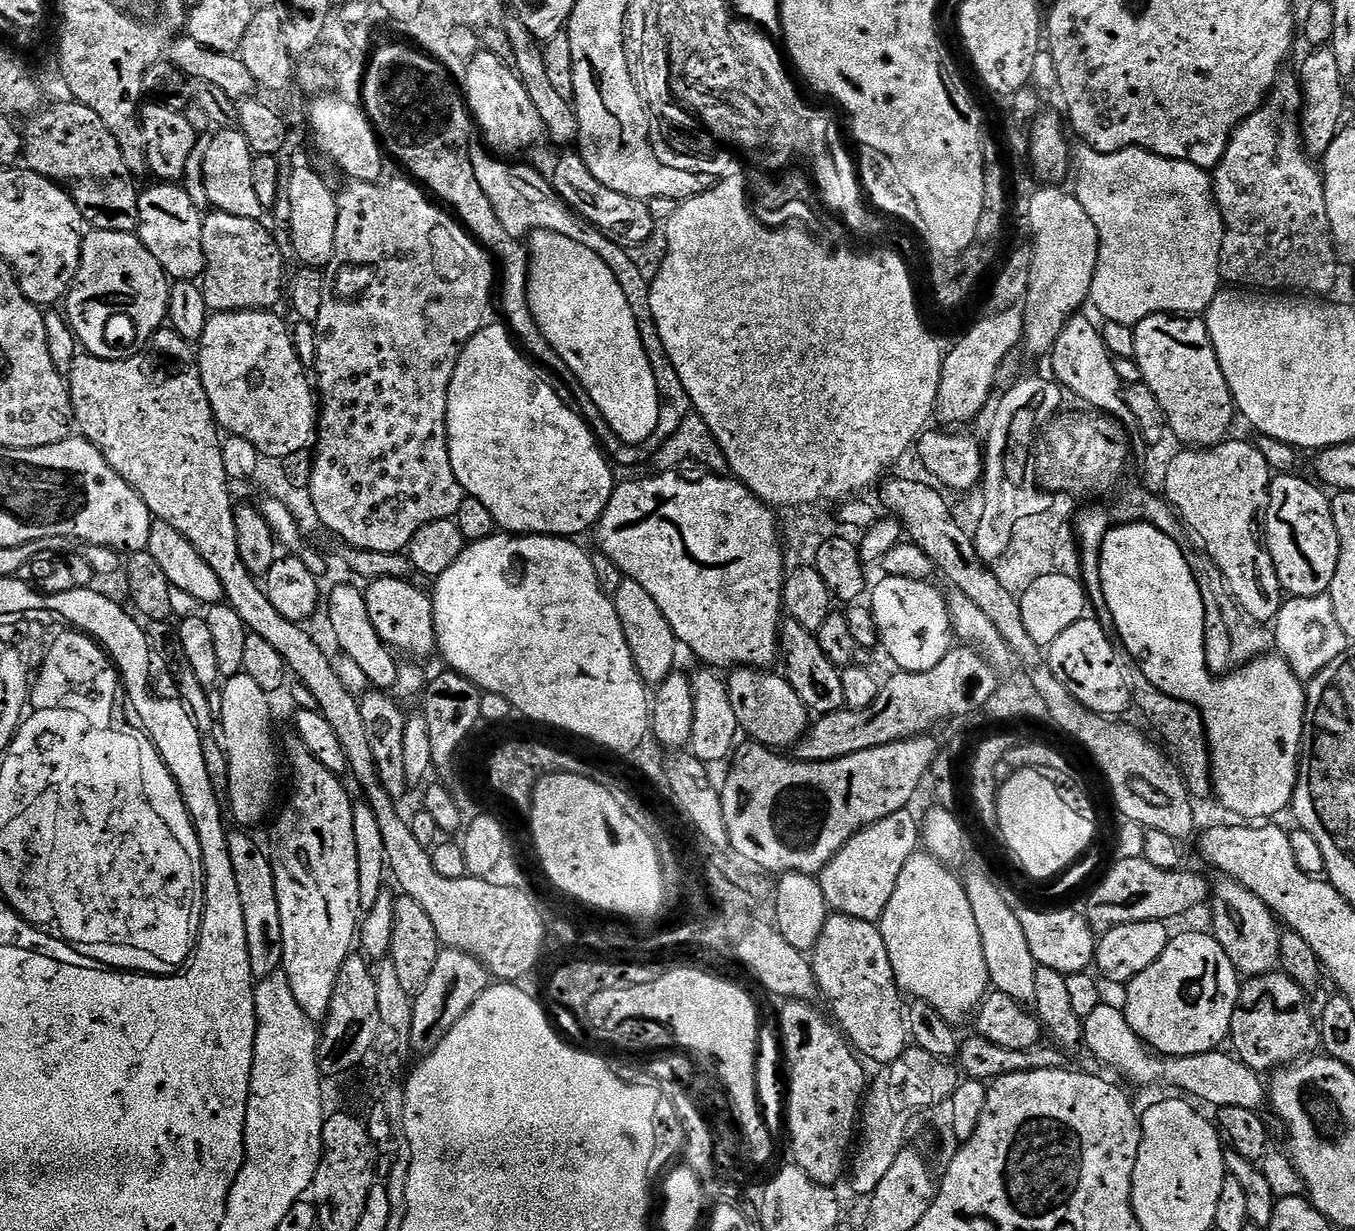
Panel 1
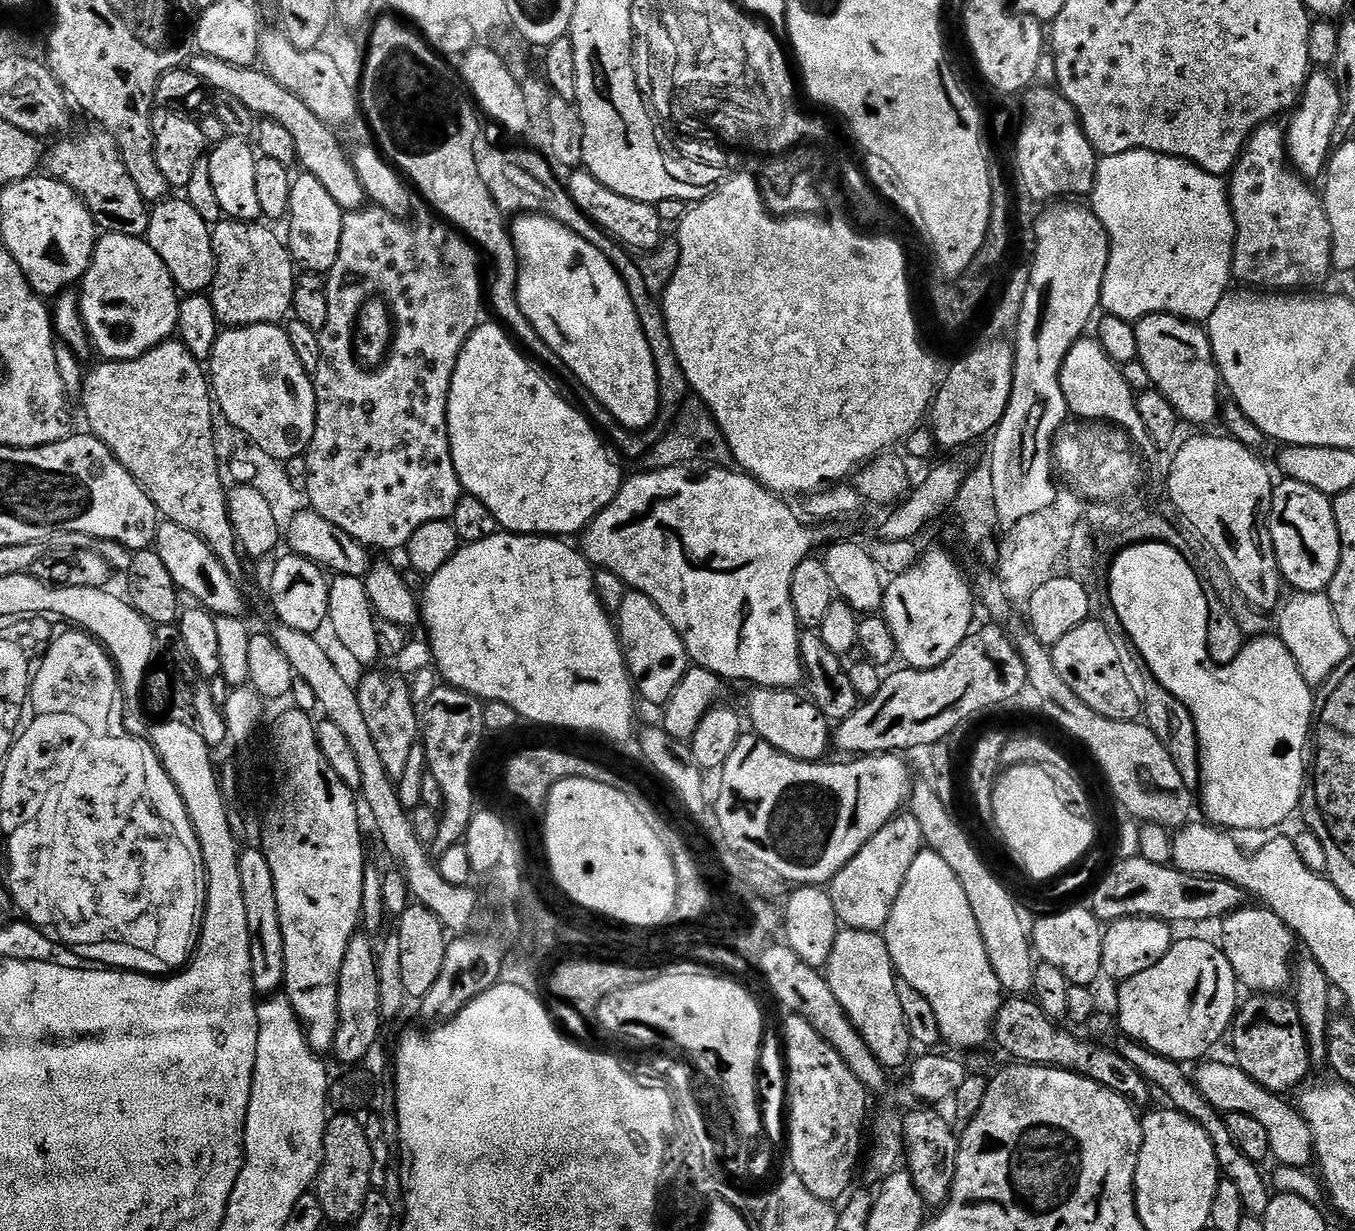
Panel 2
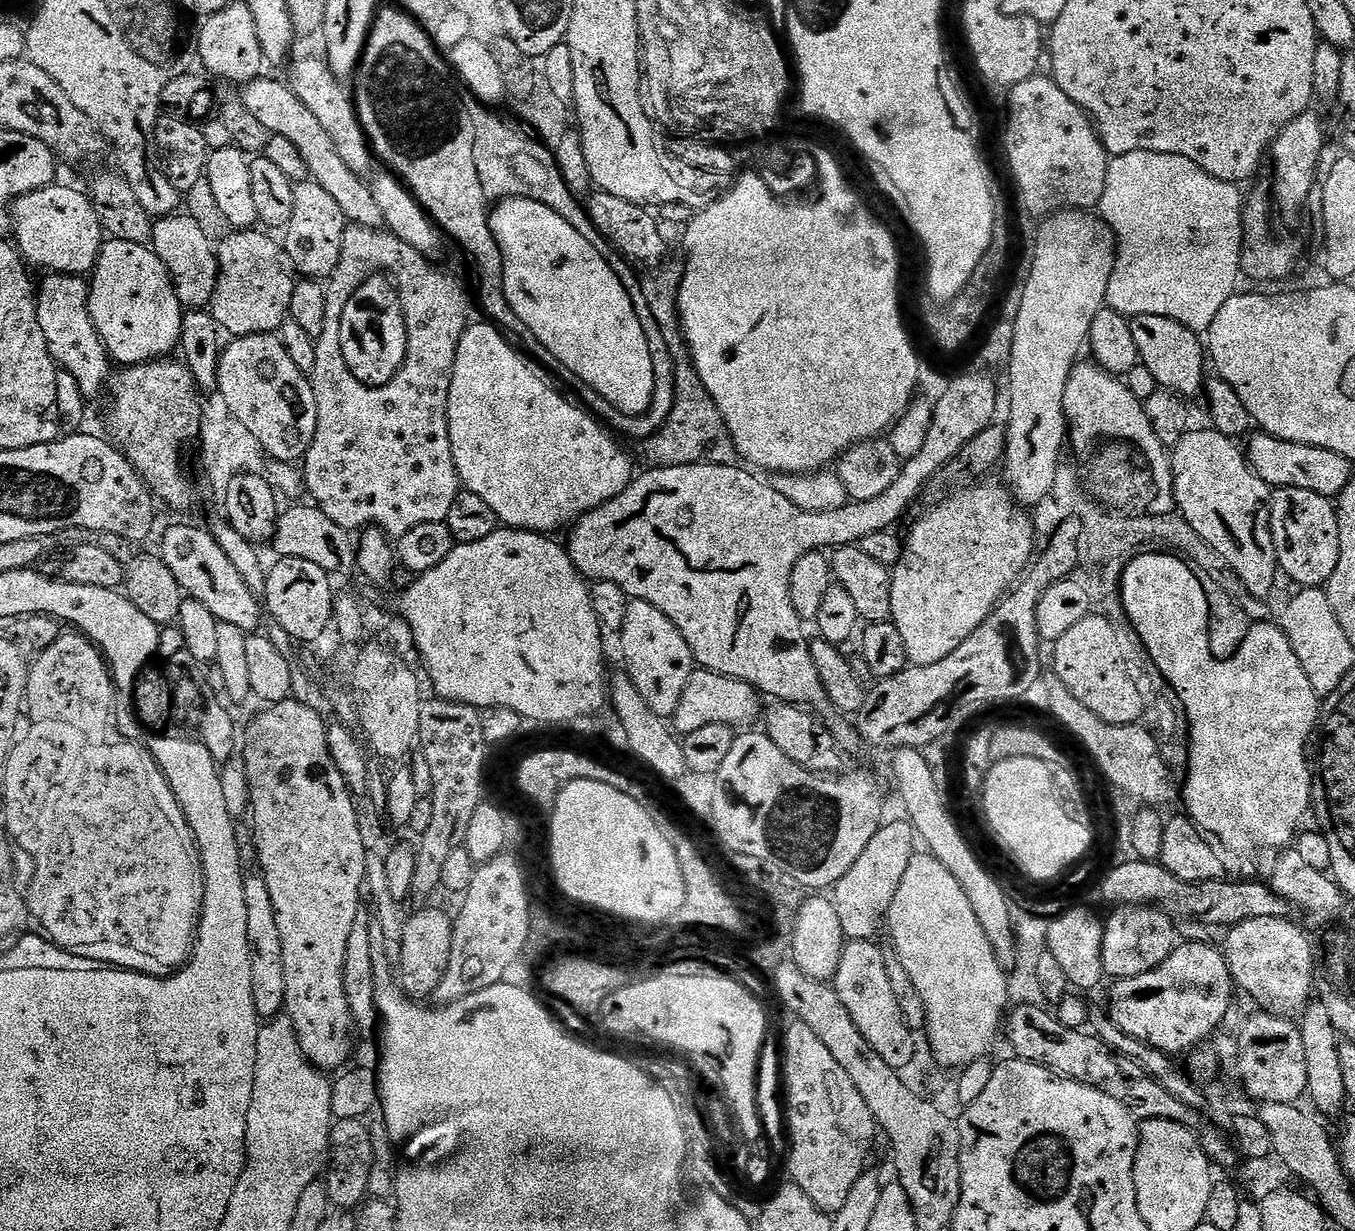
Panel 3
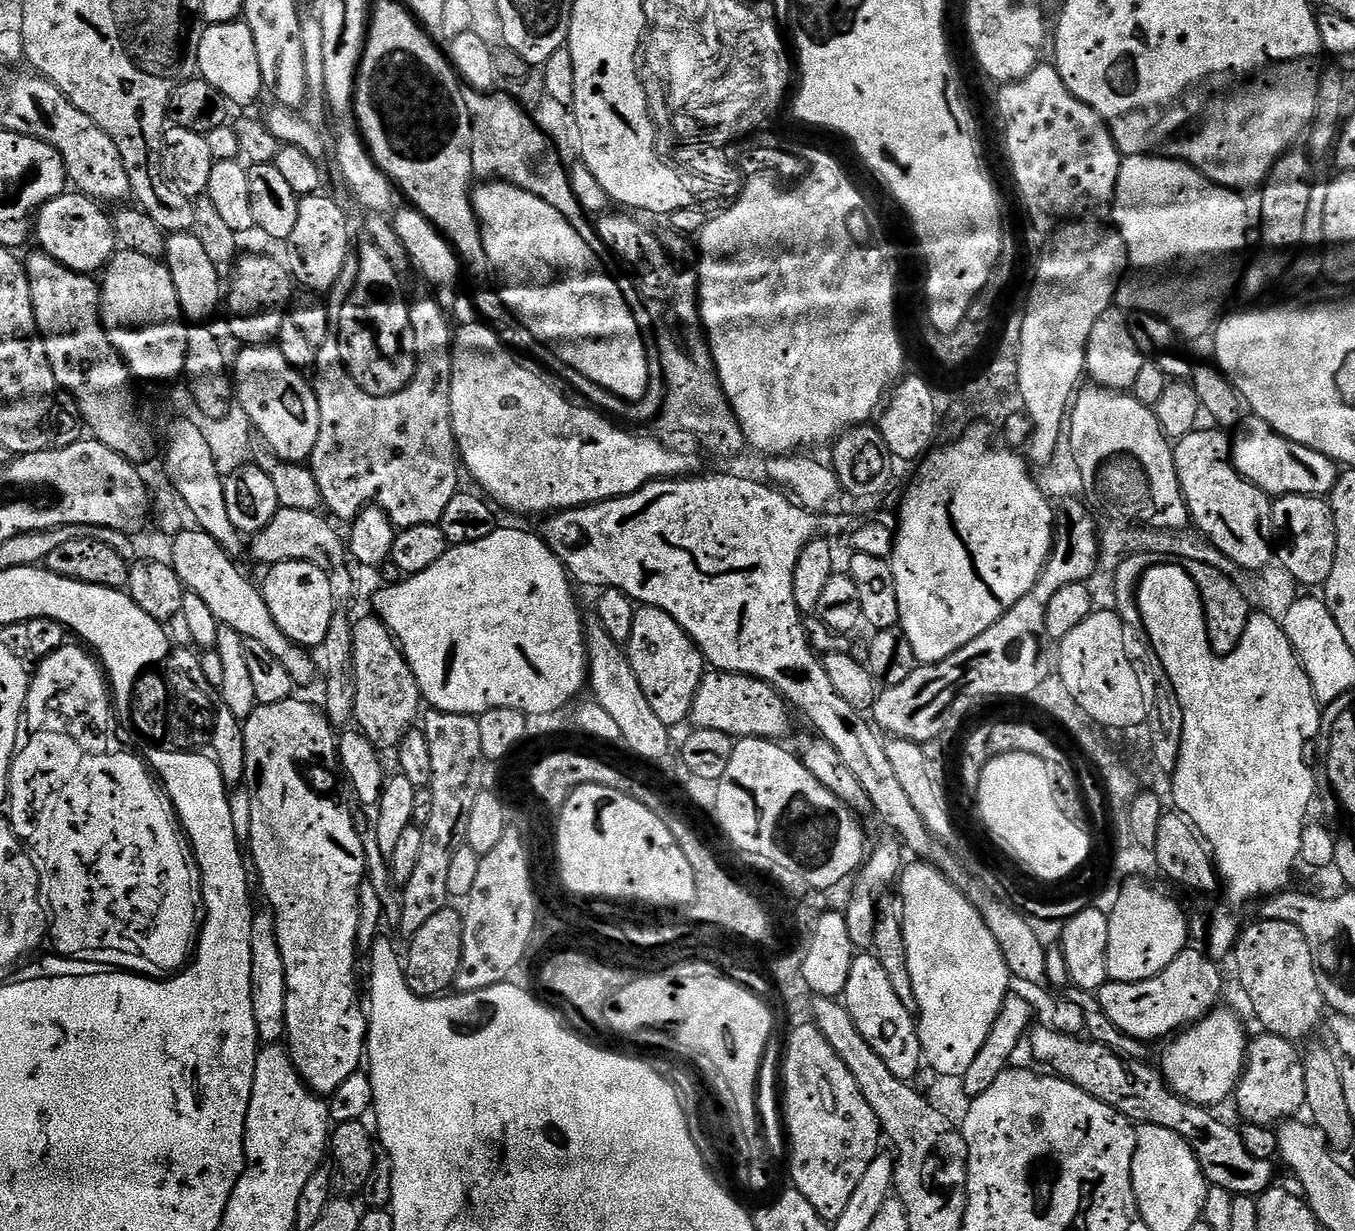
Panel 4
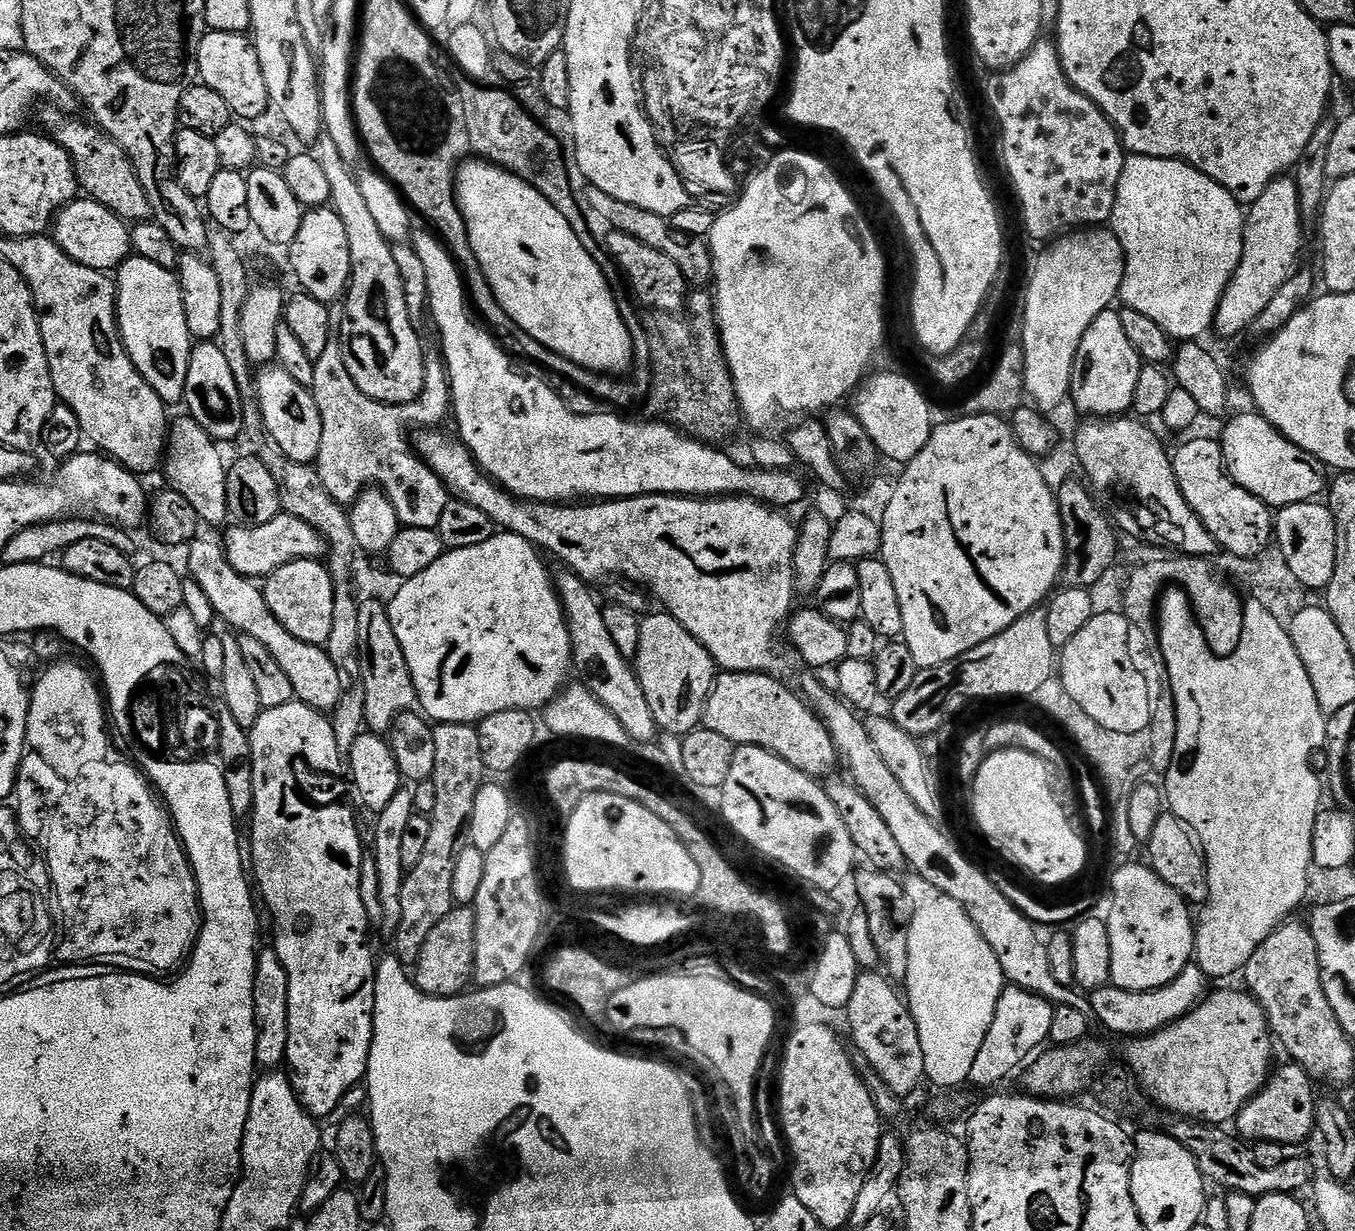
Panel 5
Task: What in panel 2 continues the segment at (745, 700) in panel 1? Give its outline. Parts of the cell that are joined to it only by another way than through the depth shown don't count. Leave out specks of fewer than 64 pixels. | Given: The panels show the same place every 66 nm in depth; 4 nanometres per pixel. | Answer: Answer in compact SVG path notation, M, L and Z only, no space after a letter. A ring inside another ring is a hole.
M753 687L751 689L752 692L748 696L748 716L746 712L746 720L748 723L748 720L750 723L752 723L751 731L755 733L755 735L761 736L762 739L764 739L766 742L770 742L770 746L774 746L778 751L780 751L782 754L786 754L787 756L793 756L795 760L811 760L813 762L820 762L825 759L824 756L828 752L830 752L830 722L827 718L822 715L822 713L816 709L816 705L812 703L811 699L805 698L803 695L800 697L801 694L799 691L796 690L789 690L787 688L757 688Z

